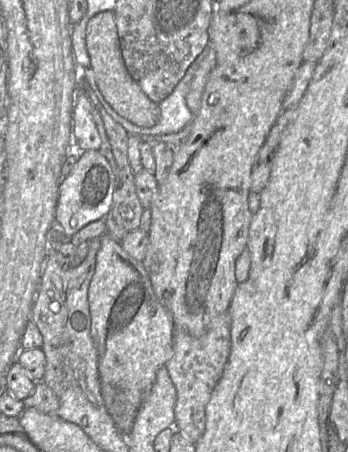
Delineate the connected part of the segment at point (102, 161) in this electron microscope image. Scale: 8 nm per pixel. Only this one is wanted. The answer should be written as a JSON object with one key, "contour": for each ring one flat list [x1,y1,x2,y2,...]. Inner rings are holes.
{"contour":[[99,150,80,153,72,172,59,185,55,221,64,235,71,238,87,224,104,220,112,204,115,178,111,166]]}

